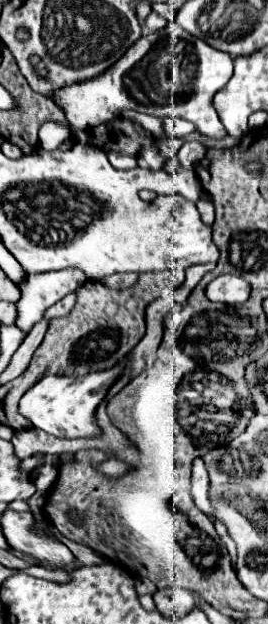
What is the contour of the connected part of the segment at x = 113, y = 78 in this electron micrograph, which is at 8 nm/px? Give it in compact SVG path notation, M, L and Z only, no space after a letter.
M171 23L161 31L143 35L133 47L129 47L125 57L121 57L121 61L117 61L117 65L113 65L109 73L105 73L105 77L97 77L97 81L89 81L89 85L73 85L73 89L65 89L61 97L53 97L53 99L55 103L61 101L61 105L65 105L65 119L67 119L67 125L73 129L97 127L125 109L135 109L155 117L169 117L169 115L183 117L191 121L201 135L209 139L223 139L227 137L227 131L217 111L213 109L213 95L231 79L231 75L233 75L231 55L209 47L205 41L189 35L177 23Z

